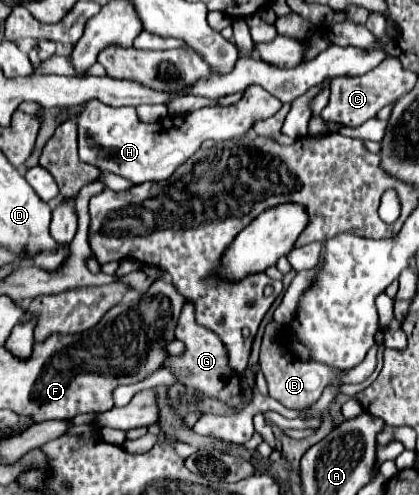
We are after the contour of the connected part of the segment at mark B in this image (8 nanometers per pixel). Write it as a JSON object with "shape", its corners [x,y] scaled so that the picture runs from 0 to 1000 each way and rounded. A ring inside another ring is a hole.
{"shape":[[[644,648],[635,657],[635,669],[630,669],[630,685],[625,685],[625,705],[621,705],[621,749],[630,754],[630,766],[640,774],[640,798],[659,810],[668,810],[678,822],[692,822],[692,826],[730,826],[740,822],[745,814],[754,814],[773,790],[778,778],[797,774],[797,770],[821,770],[821,774],[864,774],[874,762],[883,762],[883,754],[893,749],[897,741],[897,701],[893,697],[869,729],[840,745],[826,745],[826,749],[802,749],[797,741],[783,741],[778,733],[716,733],[711,725],[702,725],[683,701],[673,697],[673,681],[668,681],[668,657],[659,648]]]}

